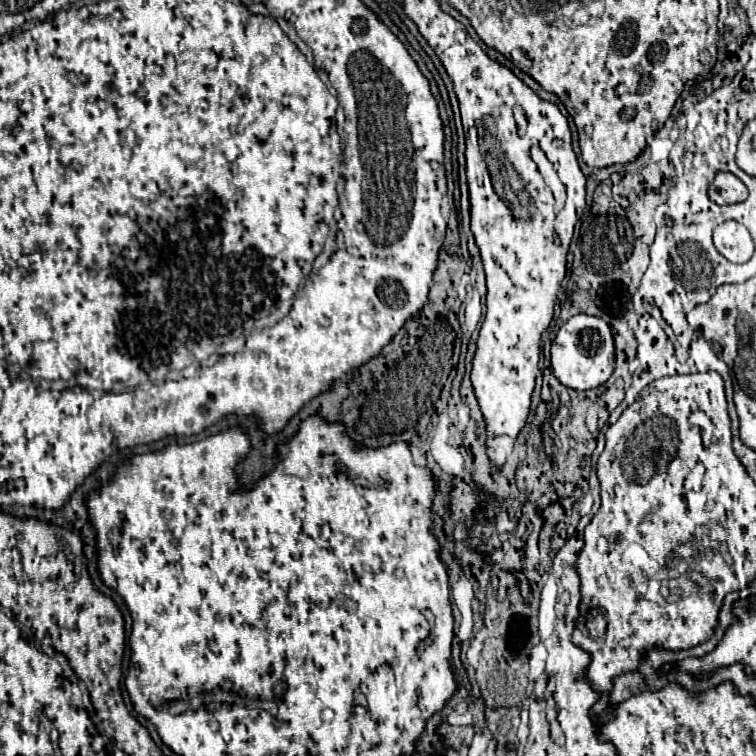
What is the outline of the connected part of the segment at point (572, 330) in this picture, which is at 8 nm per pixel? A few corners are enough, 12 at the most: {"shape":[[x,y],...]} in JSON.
{"shape":[[572,316],[552,342],[552,370],[572,390],[606,384],[610,326]]}

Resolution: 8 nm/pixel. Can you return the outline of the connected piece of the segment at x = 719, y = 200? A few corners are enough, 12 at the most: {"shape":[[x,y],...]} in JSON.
{"shape":[[718,172],[708,196],[716,204],[748,198],[746,186],[730,172]]}

